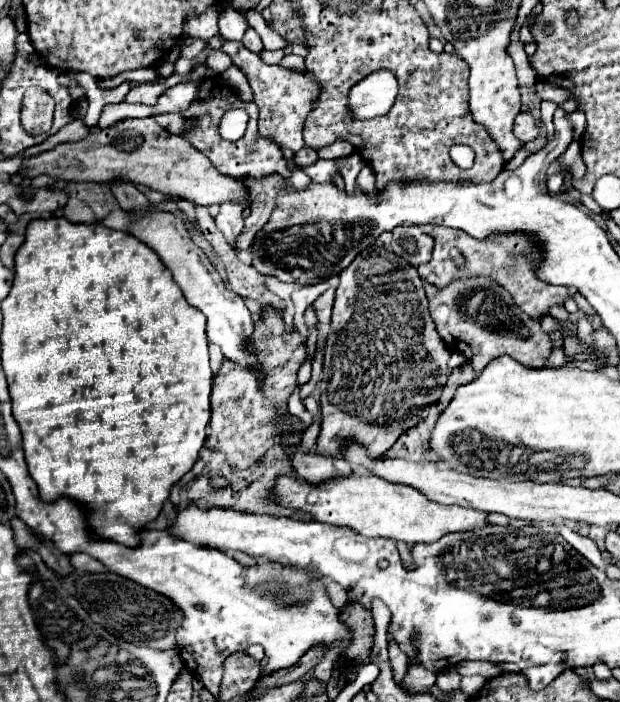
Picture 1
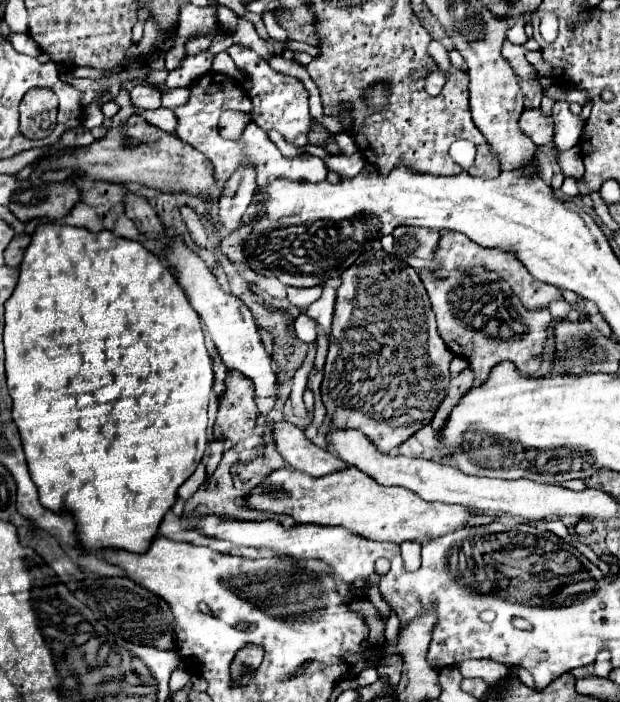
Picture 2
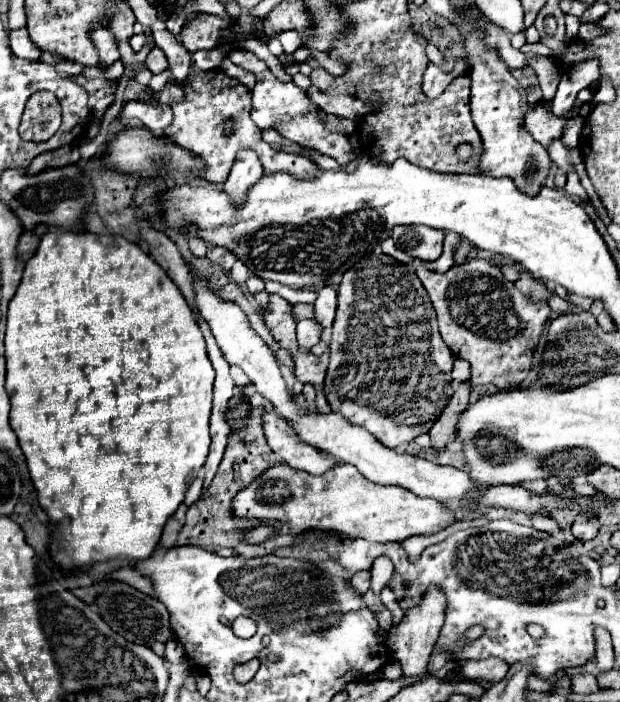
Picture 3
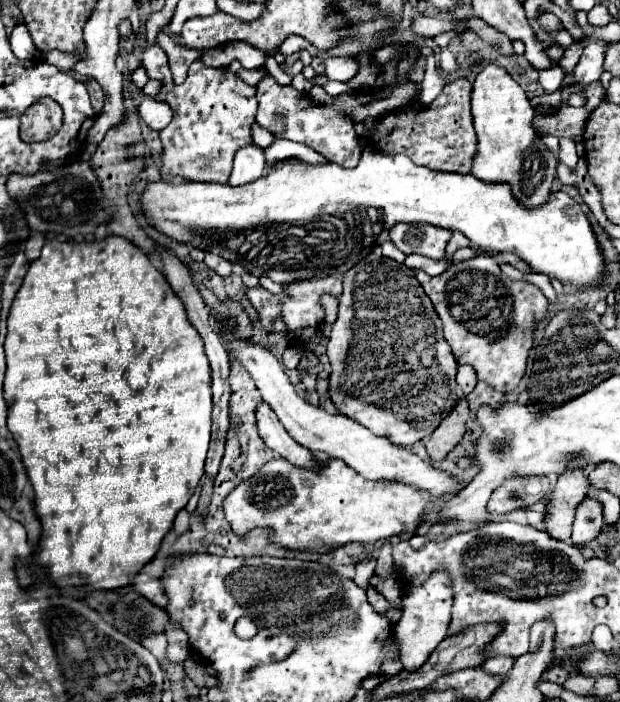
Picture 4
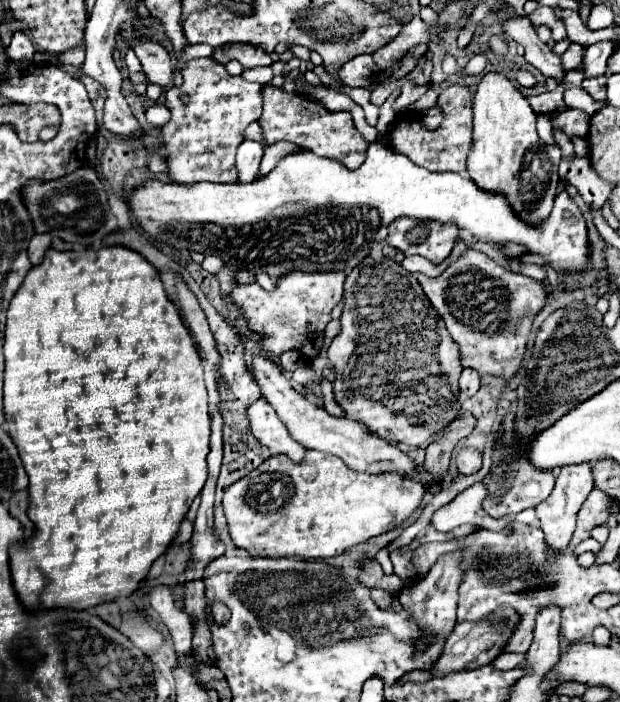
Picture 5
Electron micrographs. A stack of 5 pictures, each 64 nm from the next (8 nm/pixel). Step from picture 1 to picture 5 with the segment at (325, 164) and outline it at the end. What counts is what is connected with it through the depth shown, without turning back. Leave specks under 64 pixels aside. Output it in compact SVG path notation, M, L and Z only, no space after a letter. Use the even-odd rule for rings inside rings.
M196 58L182 64L184 84L172 86L166 90L166 106L172 112L170 122L162 128L162 144L166 152L166 166L168 166L168 182L218 182L228 184L238 182L235 168L235 156L238 146L244 142L244 130L248 122L260 118L260 90L262 84L246 82L242 76L230 76L222 64L212 58ZM182 96L188 96L184 104Z

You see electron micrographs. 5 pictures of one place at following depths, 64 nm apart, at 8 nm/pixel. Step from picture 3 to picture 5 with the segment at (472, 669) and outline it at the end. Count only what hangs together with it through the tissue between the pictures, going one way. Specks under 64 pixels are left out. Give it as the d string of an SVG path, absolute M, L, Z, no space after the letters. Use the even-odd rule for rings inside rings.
M500 654L498 658L494 658L492 668L496 670L512 670L516 668L520 662L524 662L524 654Z

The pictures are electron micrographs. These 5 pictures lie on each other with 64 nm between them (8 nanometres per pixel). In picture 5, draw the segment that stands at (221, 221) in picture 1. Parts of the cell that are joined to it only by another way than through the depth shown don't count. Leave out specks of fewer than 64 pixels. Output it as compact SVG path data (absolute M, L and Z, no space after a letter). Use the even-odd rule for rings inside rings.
M246 140L236 154L236 170L238 170L238 182L248 184L254 182L260 176L260 160L262 160L262 146L258 142Z

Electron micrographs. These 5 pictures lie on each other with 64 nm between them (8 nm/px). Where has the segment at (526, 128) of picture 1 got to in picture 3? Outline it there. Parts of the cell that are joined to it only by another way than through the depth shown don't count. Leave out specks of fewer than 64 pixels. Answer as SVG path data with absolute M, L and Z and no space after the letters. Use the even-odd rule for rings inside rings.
M538 106L538 108L532 108L528 114L526 114L526 120L524 120L524 128L528 128L530 136L542 144L544 148L548 148L554 140L558 140L562 136L562 126L564 126L564 118L558 118L554 116L550 110L546 110L544 106Z

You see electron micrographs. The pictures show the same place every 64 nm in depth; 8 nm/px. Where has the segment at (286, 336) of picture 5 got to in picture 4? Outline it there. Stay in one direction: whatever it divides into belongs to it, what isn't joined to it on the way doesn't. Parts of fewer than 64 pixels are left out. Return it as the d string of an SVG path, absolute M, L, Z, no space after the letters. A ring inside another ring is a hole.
M316 278L316 280L308 280L308 282L294 282L294 284L288 284L286 286L286 292L284 294L270 294L268 290L264 288L248 288L248 298L252 302L252 306L258 310L260 314L260 320L262 324L270 330L270 324L276 316L282 314L288 330L290 330L290 336L292 338L298 338L300 336L300 330L304 326L320 326L322 320L324 320L324 310L320 306L320 296L324 292L328 294L334 294L334 296L340 296L340 290L342 290L342 280L338 278Z

